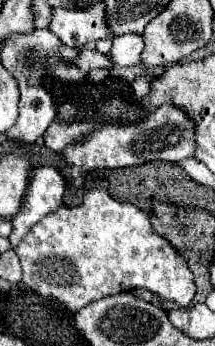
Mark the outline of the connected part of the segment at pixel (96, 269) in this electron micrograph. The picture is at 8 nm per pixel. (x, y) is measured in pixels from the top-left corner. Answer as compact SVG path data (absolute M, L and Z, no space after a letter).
M87 190L81 206L61 206L57 212L53 212L53 216L37 222L29 230L25 240L21 240L19 260L25 272L25 284L41 296L55 298L71 312L77 312L99 298L127 292L133 288L145 288L165 300L173 300L181 306L187 306L195 296L195 284L187 262L181 254L175 252L175 248L171 248L165 238L153 232L149 218L149 212L137 208L135 204L115 200L107 190Z

